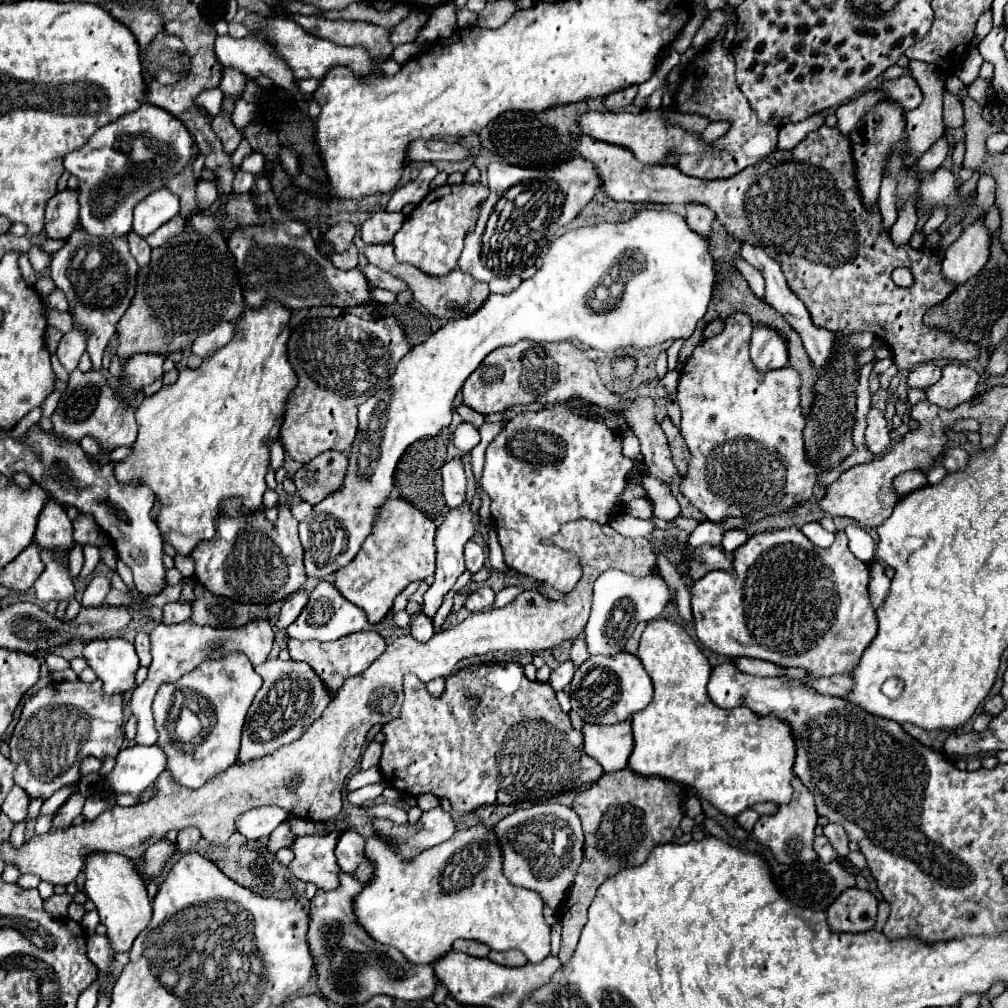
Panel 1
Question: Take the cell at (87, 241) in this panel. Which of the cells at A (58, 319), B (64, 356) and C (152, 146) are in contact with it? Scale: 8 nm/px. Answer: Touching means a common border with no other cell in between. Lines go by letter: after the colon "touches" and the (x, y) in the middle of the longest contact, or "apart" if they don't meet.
A: touches (71, 318)
B: touches (82, 334)
C: touches (99, 238)

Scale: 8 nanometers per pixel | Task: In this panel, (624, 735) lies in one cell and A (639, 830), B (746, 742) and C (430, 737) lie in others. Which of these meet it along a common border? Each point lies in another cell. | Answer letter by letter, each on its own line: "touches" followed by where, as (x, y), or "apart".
A: touches (615, 771)
B: touches (633, 742)
C: touches (590, 755)

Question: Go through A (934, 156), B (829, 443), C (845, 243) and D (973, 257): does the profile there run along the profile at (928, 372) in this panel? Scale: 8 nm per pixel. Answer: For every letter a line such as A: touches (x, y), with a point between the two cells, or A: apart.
A: apart
B: apart
C: touches (926, 363)
D: apart

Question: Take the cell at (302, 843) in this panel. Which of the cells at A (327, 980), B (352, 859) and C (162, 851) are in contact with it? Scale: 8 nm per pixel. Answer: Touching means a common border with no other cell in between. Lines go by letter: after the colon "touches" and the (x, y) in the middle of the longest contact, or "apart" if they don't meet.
A: touches (335, 886)
B: touches (335, 854)
C: apart

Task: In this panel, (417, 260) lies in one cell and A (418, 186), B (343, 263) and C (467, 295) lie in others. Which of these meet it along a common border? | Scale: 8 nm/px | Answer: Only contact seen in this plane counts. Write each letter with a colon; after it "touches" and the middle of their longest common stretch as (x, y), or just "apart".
A: touches (423, 198)
B: apart
C: touches (417, 267)

